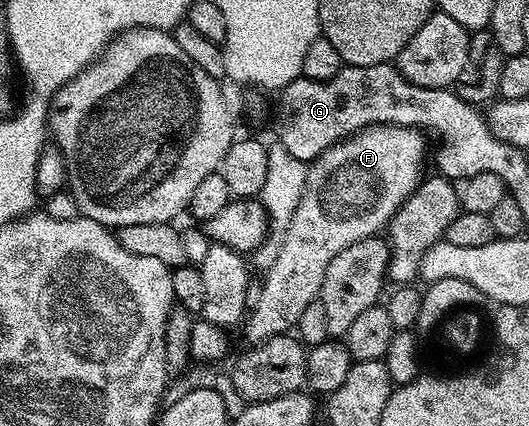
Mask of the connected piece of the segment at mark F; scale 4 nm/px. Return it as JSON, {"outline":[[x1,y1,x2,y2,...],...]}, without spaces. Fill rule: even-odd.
{"outline":[[369,125,366,129,332,145,320,153,307,166,304,190,298,207,283,230,284,242,276,253,276,262,264,277,264,286,250,309,250,316,243,322,244,337,248,343,263,343,271,337,287,334,297,319,306,311,311,301,320,296,326,267,338,251,346,251,354,243,375,237,392,220,401,203,416,189,422,180,420,160,424,157,421,130,406,125]]}

